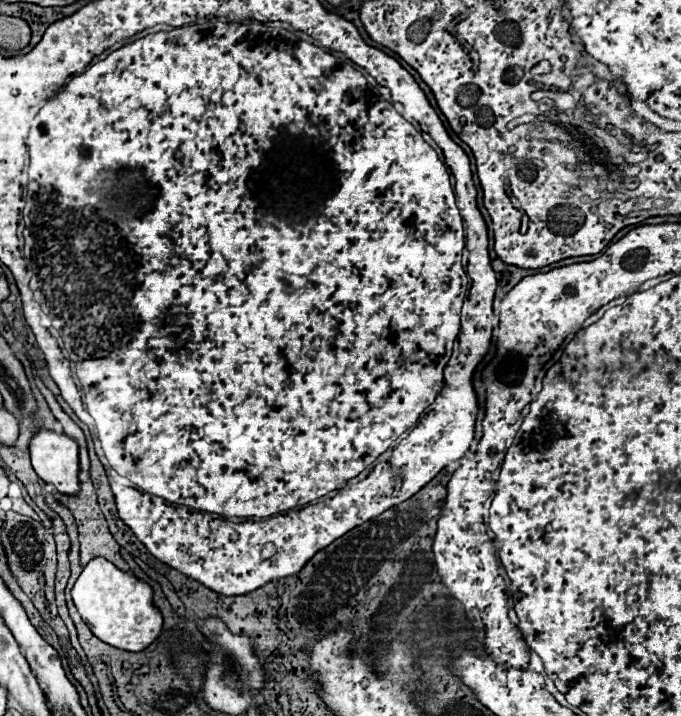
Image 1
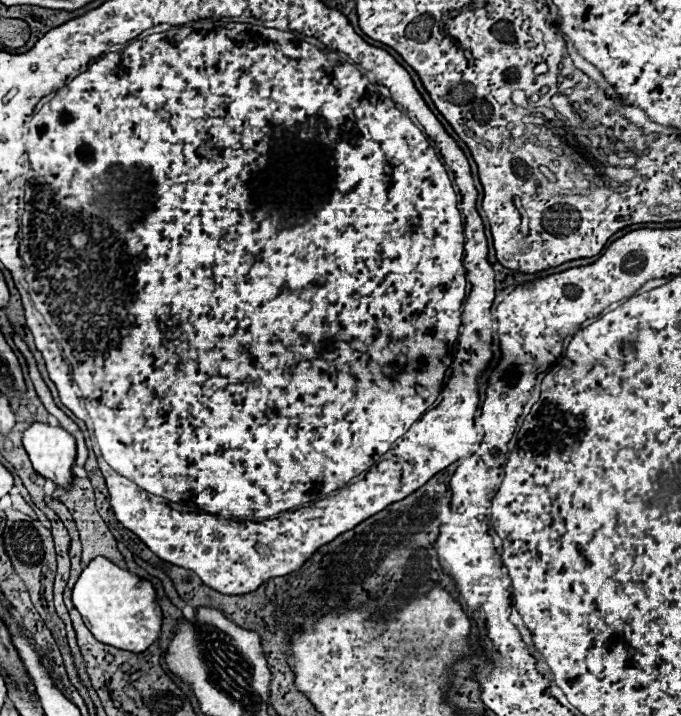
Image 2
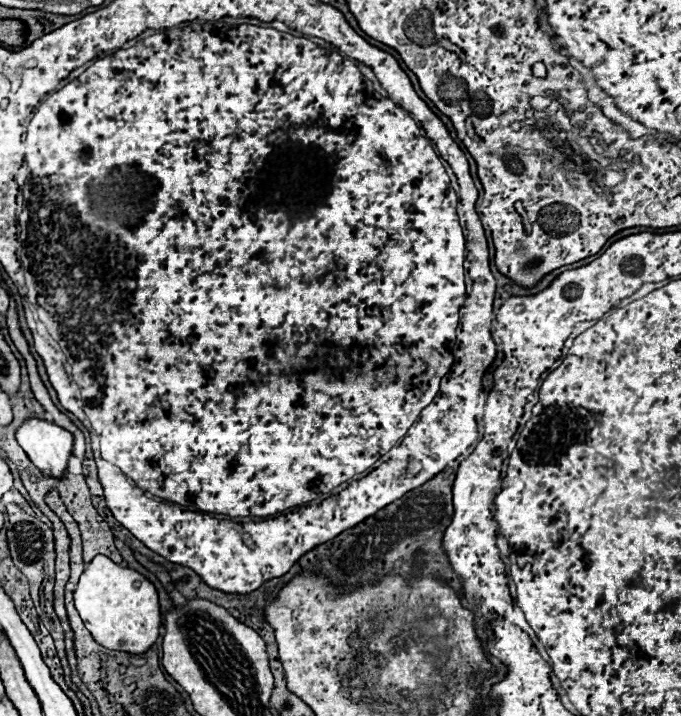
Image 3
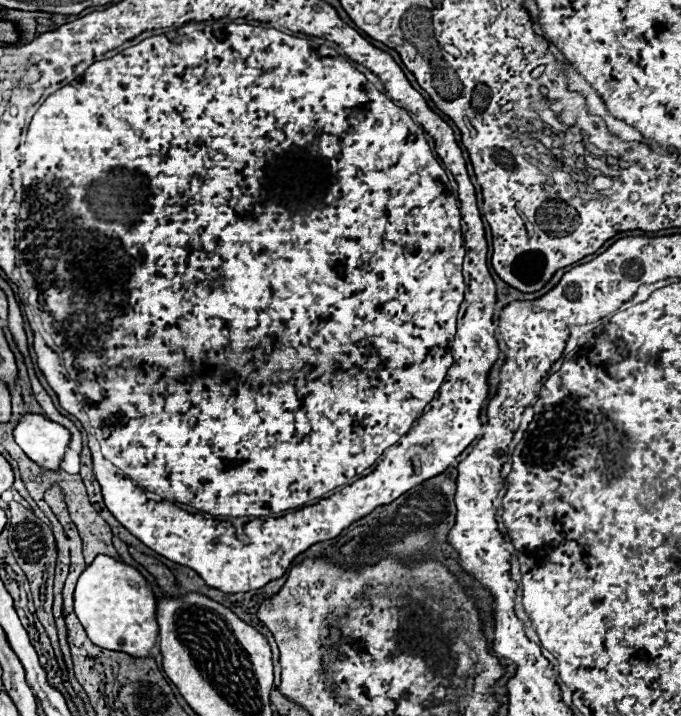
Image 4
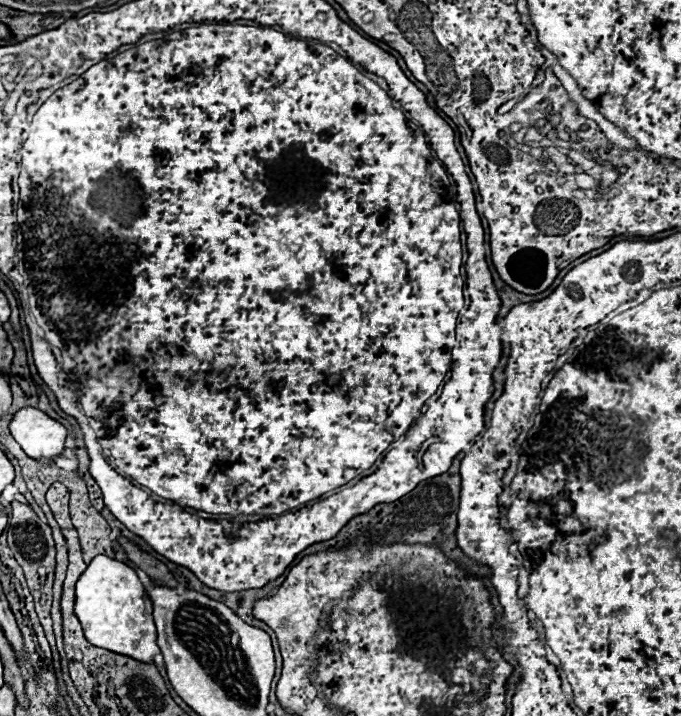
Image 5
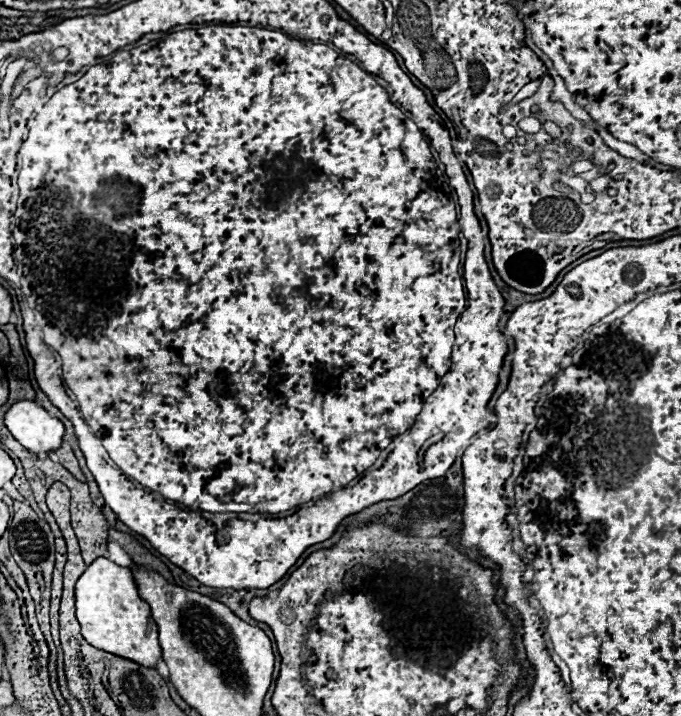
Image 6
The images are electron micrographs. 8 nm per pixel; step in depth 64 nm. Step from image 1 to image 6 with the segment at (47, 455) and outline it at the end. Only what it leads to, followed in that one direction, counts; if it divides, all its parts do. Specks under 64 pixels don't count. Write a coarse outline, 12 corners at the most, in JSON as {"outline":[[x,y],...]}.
{"outline":[[32,400],[4,418],[36,456],[62,444],[64,424]]}

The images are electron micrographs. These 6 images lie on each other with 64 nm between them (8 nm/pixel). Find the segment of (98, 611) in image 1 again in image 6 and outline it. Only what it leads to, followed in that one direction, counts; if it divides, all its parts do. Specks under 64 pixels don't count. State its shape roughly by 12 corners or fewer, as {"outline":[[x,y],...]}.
{"outline":[[96,558],[76,582],[84,638],[142,666],[162,656],[130,568]]}

